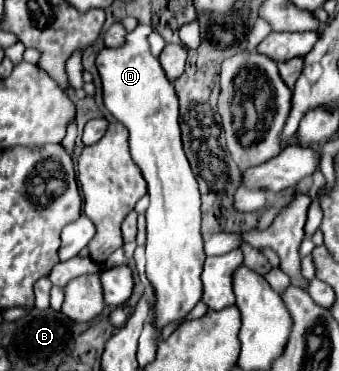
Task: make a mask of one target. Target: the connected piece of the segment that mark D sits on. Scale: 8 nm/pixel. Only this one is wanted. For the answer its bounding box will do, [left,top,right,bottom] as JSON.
[96,24,206,328]

